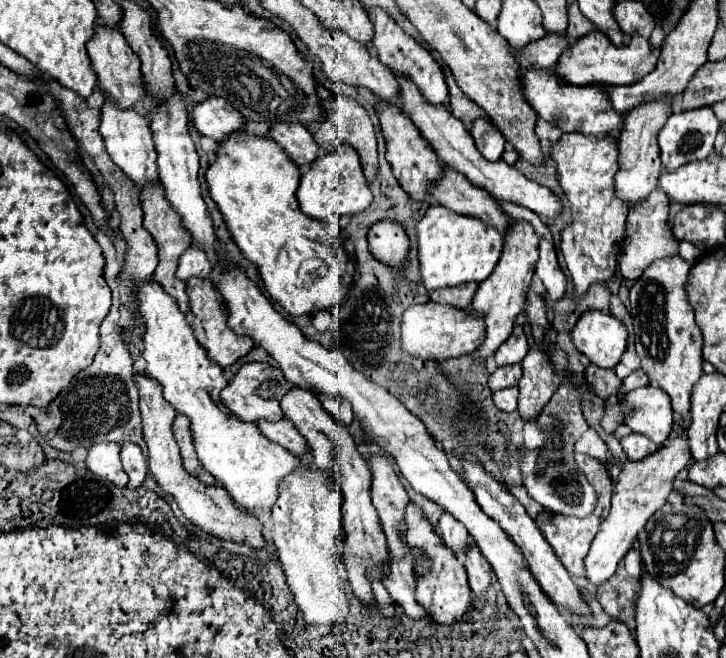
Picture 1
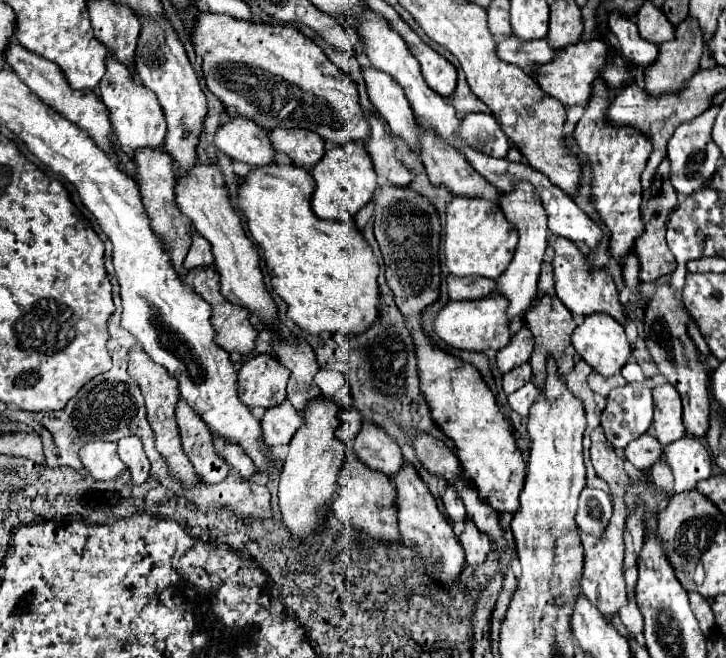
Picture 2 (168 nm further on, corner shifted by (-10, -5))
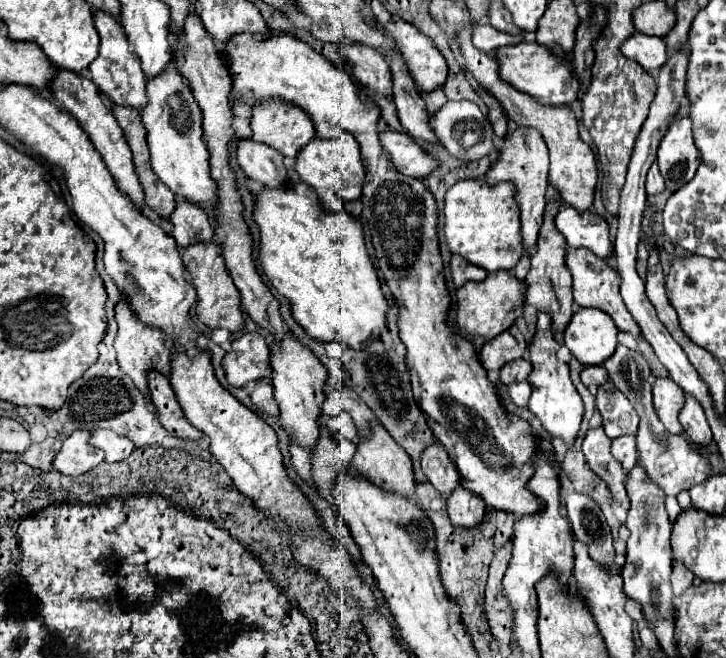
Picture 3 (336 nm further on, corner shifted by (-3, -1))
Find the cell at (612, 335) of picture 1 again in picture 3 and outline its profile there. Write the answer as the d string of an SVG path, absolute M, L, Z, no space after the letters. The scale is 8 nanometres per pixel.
M579 309L563 331L565 347L583 365L603 365L617 347L617 327L595 309Z

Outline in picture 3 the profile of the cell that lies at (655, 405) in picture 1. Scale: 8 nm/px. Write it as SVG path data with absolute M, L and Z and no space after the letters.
M659 377L653 383L653 403L655 403L657 415L663 421L663 425L667 427L667 431L675 433L675 435L683 433L683 427L677 419L679 411L685 405L683 389L675 381L671 381L669 377L665 377L665 379Z

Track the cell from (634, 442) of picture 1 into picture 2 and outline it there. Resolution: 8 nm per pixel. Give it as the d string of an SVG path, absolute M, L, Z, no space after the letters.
M644 433L638 439L630 441L628 447L624 449L624 457L636 469L650 469L656 461L660 461L660 455L662 455L662 445L650 433Z

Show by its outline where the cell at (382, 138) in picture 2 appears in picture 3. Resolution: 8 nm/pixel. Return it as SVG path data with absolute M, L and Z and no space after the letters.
M385 131L381 135L381 143L389 151L397 171L407 177L423 179L439 167L439 161L423 151L407 133Z

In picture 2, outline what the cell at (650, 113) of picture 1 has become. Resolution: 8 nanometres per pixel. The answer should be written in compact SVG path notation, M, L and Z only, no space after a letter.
M686 19L678 25L676 29L676 37L672 41L666 41L660 45L658 51L658 59L654 63L650 63L644 69L644 81L646 81L646 91L652 97L660 97L666 93L678 93L686 81L692 79L692 75L700 69L698 61L700 55L704 51L704 39L702 39L702 31L698 31L698 23L694 23L694 19Z

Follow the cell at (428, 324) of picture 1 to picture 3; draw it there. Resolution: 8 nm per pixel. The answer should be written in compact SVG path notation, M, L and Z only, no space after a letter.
M501 269L489 273L483 281L471 281L457 289L457 325L461 331L469 335L481 335L487 341L495 335L507 331L517 317L523 315L523 301L525 301L527 283L511 275L509 271Z

